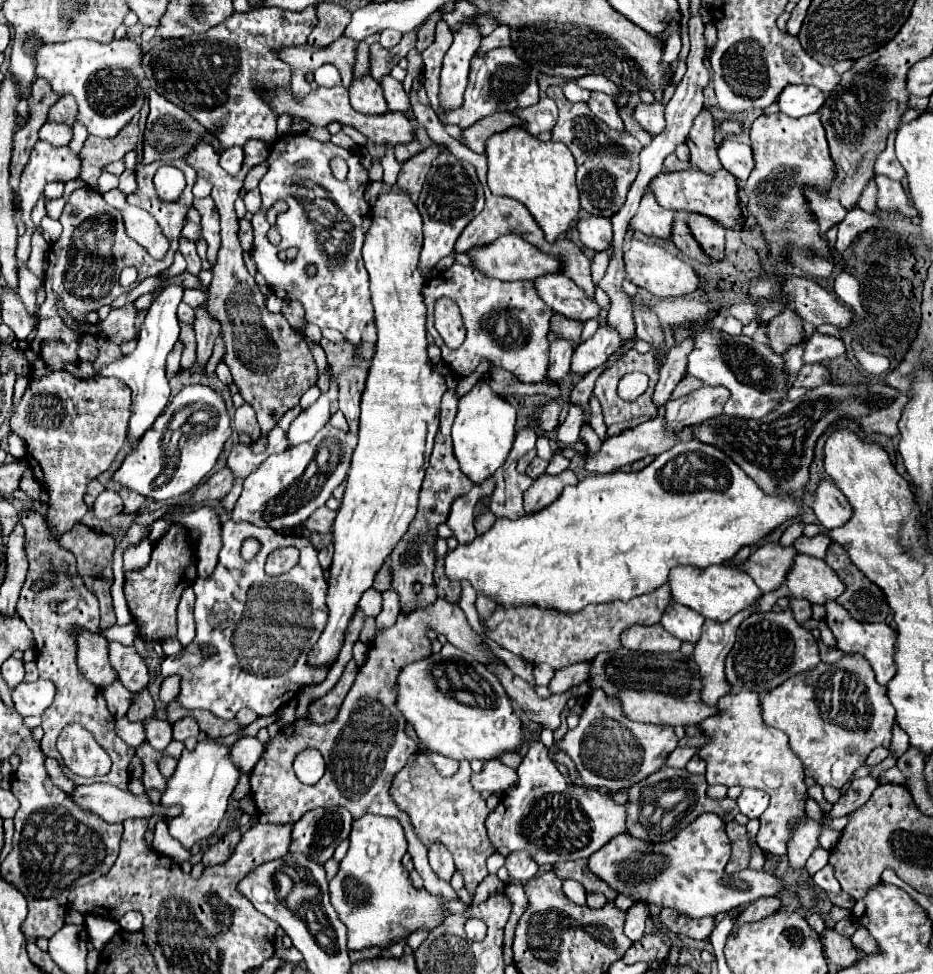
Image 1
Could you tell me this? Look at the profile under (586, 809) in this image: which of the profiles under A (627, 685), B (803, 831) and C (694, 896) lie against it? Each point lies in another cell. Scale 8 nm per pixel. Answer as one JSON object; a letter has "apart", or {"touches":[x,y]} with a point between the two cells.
{"A":"apart","B":"apart","C":{"touches":[607,843]}}

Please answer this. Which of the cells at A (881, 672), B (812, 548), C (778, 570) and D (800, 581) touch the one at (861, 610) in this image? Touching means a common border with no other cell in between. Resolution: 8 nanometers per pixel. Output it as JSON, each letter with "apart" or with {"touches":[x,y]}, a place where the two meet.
{"A":{"touches":[854,617]},"B":{"touches":[826,550]},"C":"apart","D":{"touches":[838,576]}}

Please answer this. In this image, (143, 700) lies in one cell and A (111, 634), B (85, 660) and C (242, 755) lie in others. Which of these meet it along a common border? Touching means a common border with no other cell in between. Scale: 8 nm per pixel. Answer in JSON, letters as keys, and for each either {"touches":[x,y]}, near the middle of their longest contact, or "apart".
{"A":"apart","B":"apart","C":"apart"}

